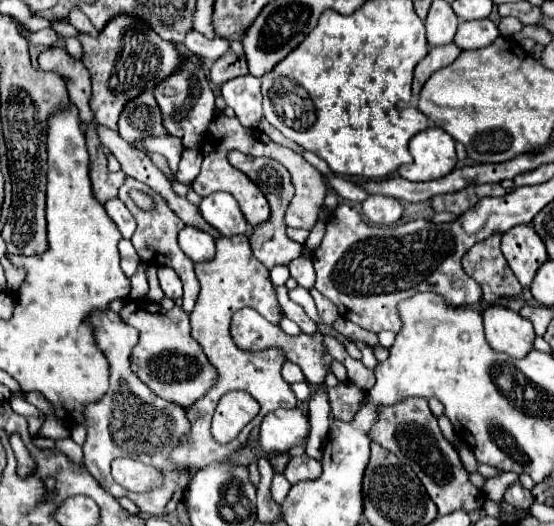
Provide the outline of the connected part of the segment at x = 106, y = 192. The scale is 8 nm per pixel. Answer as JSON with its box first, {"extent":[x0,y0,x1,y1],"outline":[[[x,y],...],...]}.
{"extent":[87,123,125,205],"outline":[[[93,123],[89,125],[87,131],[87,147],[89,147],[89,155],[91,155],[91,165],[89,165],[89,177],[91,177],[91,185],[93,185],[93,195],[95,199],[105,205],[109,199],[117,197],[117,191],[125,179],[125,173],[111,173],[107,169],[107,159],[99,157],[103,155],[103,151],[99,149],[99,139],[97,133],[93,131]]]}

